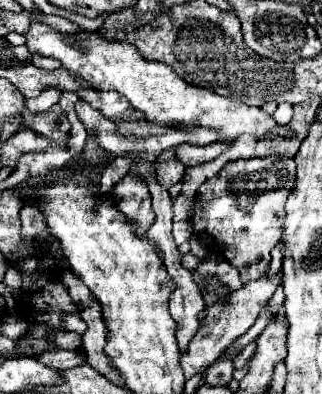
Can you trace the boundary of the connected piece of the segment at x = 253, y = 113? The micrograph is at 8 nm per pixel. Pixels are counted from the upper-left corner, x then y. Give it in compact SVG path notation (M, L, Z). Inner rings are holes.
M33 22L31 30L27 34L27 48L31 52L39 52L43 56L57 58L63 68L71 70L73 74L81 76L87 80L93 88L97 90L115 90L123 94L129 104L135 110L145 112L145 116L151 122L161 122L161 124L173 124L173 126L201 126L201 128L213 128L219 132L217 142L231 142L239 138L241 134L251 134L255 140L263 140L267 136L277 138L277 136L287 136L289 128L277 126L273 116L265 114L257 106L247 106L239 100L229 100L213 90L203 90L187 84L183 78L179 78L171 66L161 64L161 62L151 62L145 60L133 44L127 42L109 42L101 38L97 32L83 32L73 36L81 46L87 50L87 54L71 48L65 44L65 40L71 38L67 34L55 32L53 28Z

